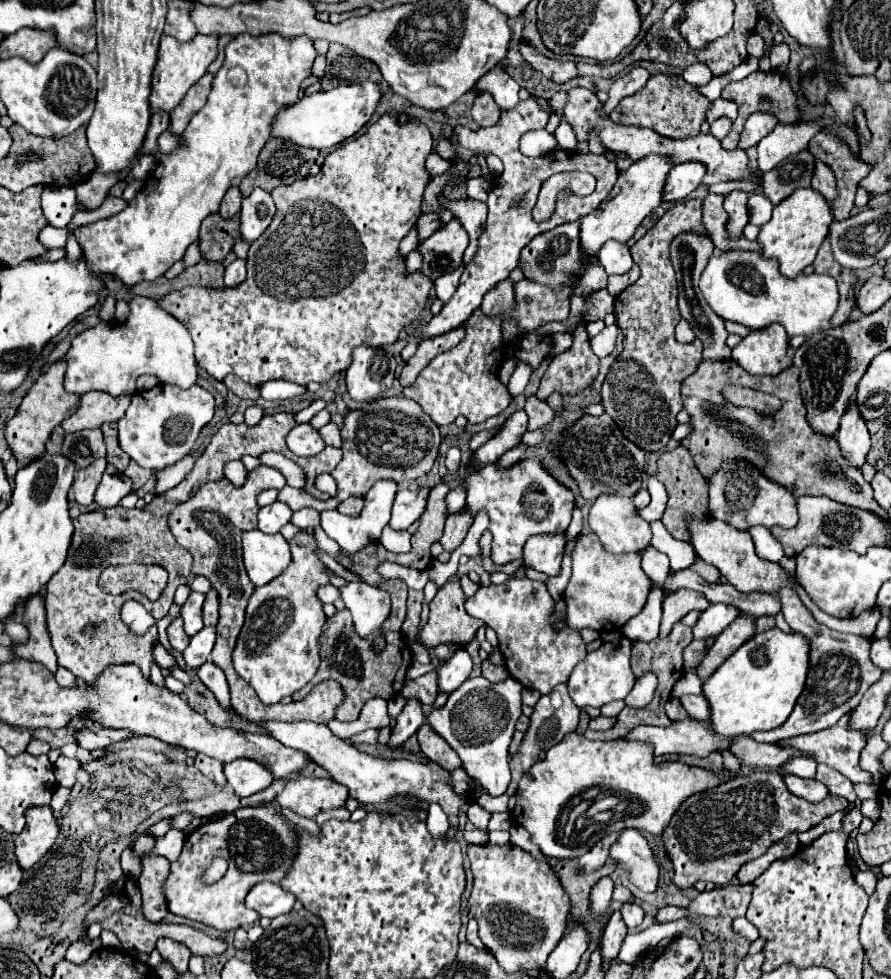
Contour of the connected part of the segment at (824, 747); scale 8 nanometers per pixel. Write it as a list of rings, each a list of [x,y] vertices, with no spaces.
[[[844,715],[834,727],[818,731],[818,733],[810,733],[810,735],[798,735],[792,739],[784,739],[780,743],[792,745],[798,751],[804,751],[806,755],[814,755],[814,759],[818,763],[826,763],[830,767],[834,767],[836,771],[840,771],[842,775],[846,775],[852,783],[872,783],[872,775],[868,775],[868,771],[864,771],[859,765],[860,751],[866,745],[866,735],[860,731],[850,731],[848,729],[848,715]]]

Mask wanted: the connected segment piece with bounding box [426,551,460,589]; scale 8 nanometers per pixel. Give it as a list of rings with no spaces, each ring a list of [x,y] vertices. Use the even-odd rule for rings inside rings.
[[[454,551],[448,563],[440,563],[440,561],[436,561],[436,559],[434,559],[434,561],[428,565],[426,573],[428,573],[428,575],[430,575],[430,579],[436,583],[436,587],[438,587],[438,589],[440,589],[444,583],[448,583],[448,581],[456,575],[456,571],[458,571],[458,567],[460,567],[458,559],[460,559],[460,555]]]

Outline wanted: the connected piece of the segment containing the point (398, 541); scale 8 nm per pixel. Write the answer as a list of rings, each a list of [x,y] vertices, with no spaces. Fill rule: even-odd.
[[[386,529],[386,535],[382,533],[380,537],[380,543],[384,545],[386,541],[386,547],[392,551],[392,553],[404,553],[404,551],[410,551],[410,533],[408,531],[394,531],[394,529]]]

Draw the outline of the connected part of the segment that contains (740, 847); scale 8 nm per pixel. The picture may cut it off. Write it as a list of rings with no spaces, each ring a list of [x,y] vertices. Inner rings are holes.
[[[756,771],[748,777],[736,777],[728,783],[722,783],[720,787],[702,791],[700,795],[692,795],[684,805],[676,811],[674,819],[670,821],[670,827],[664,831],[664,843],[668,857],[674,865],[674,879],[672,883],[680,889],[692,887],[696,881],[712,881],[716,885],[726,885],[730,879],[738,873],[738,869],[750,861],[760,857],[772,843],[780,841],[792,831],[808,831],[810,827],[818,825],[824,817],[842,811],[848,807],[846,799],[840,799],[836,795],[830,795],[822,803],[808,803],[804,799],[798,799],[786,789],[784,777],[776,771]]]

